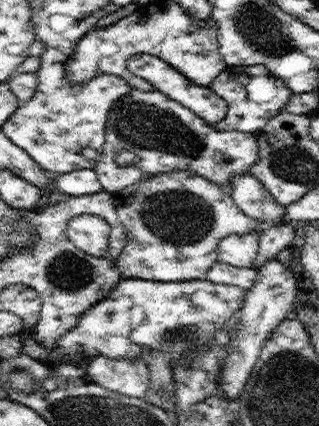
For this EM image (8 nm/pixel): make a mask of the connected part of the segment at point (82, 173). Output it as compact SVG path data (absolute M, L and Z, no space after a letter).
M80 169L54 175L54 186L55 191L71 196L93 194L103 190L94 169Z

